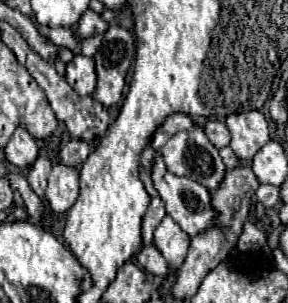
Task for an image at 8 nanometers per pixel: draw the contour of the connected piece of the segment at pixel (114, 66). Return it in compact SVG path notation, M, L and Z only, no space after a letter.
M110 25L102 37L98 53L94 55L98 85L92 97L104 107L112 107L122 99L126 73L134 61L134 55L136 45L130 31L120 25Z

